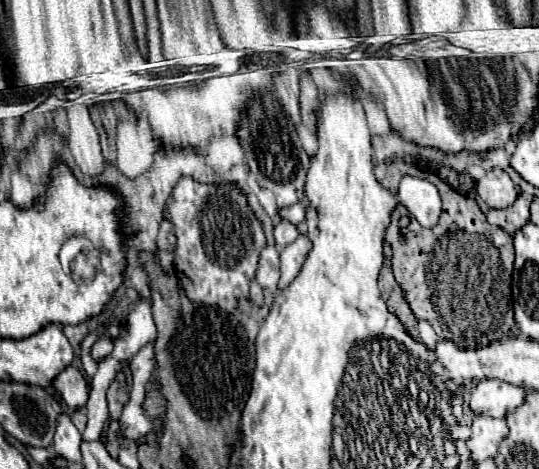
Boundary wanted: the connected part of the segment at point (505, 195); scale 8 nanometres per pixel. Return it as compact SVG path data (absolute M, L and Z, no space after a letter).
M500 168L490 170L476 184L476 190L478 190L478 196L488 204L488 208L508 208L508 206L514 204L514 200L518 196L514 182Z

